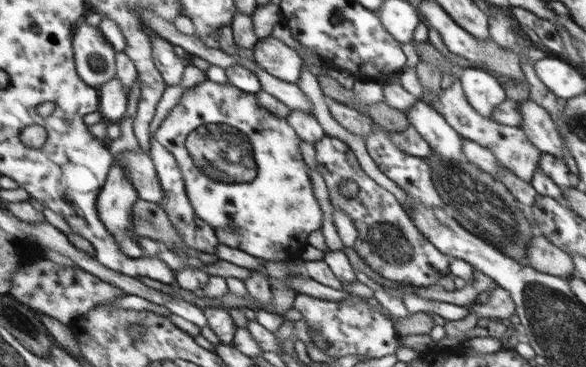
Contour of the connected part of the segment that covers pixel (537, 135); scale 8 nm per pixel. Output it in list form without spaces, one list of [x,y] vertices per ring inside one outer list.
[[[530,99],[518,102],[518,104],[519,112],[523,116],[519,128],[524,131],[529,141],[542,153],[564,158],[563,140],[561,140],[555,123],[551,120],[550,114]]]

